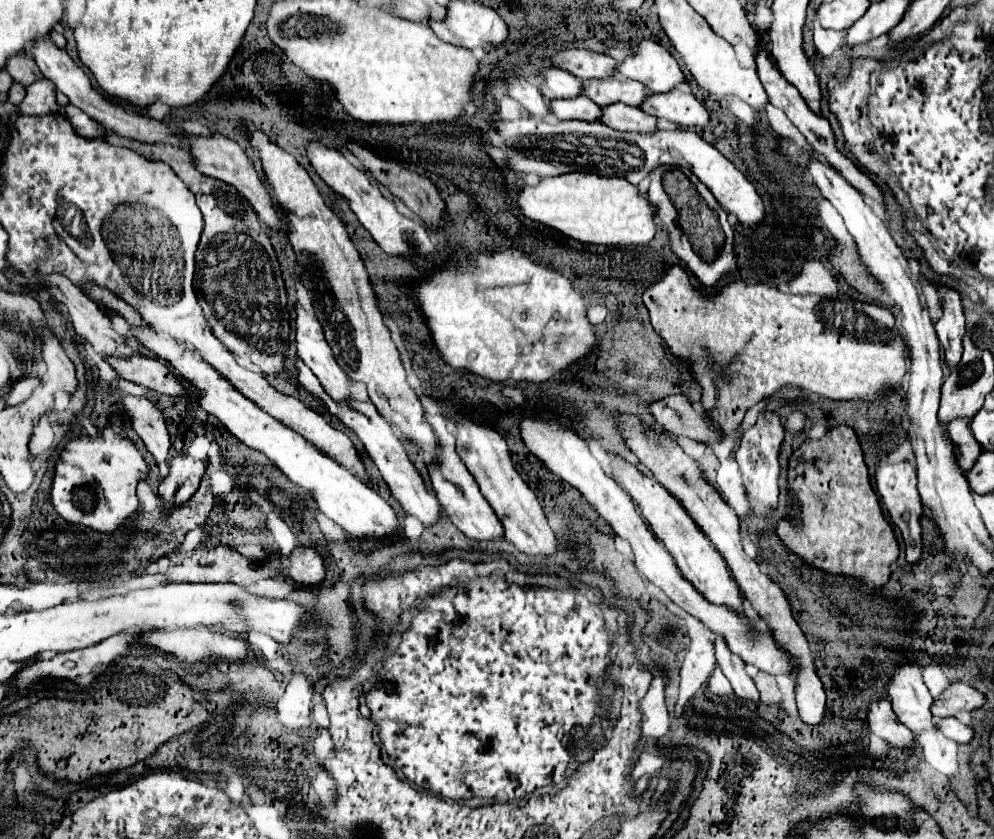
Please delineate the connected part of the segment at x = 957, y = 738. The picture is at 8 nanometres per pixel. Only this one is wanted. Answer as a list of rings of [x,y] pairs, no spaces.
[[[934,718],[934,726],[950,740],[958,744],[968,744],[974,738],[974,730],[956,718]]]

